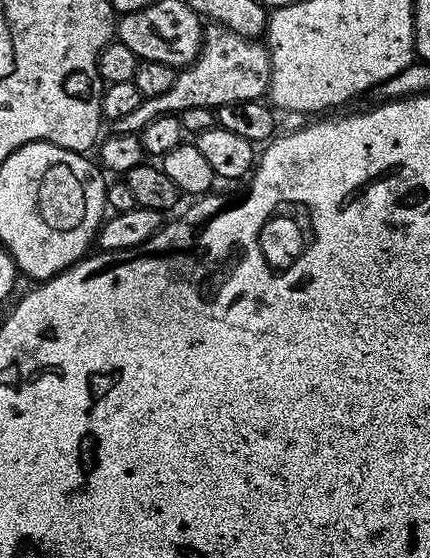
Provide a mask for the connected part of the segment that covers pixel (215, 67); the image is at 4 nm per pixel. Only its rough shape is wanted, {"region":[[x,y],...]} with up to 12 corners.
{"region":[[227,26],[204,31],[174,88],[114,122],[139,134],[163,114],[267,95],[267,45]]}

